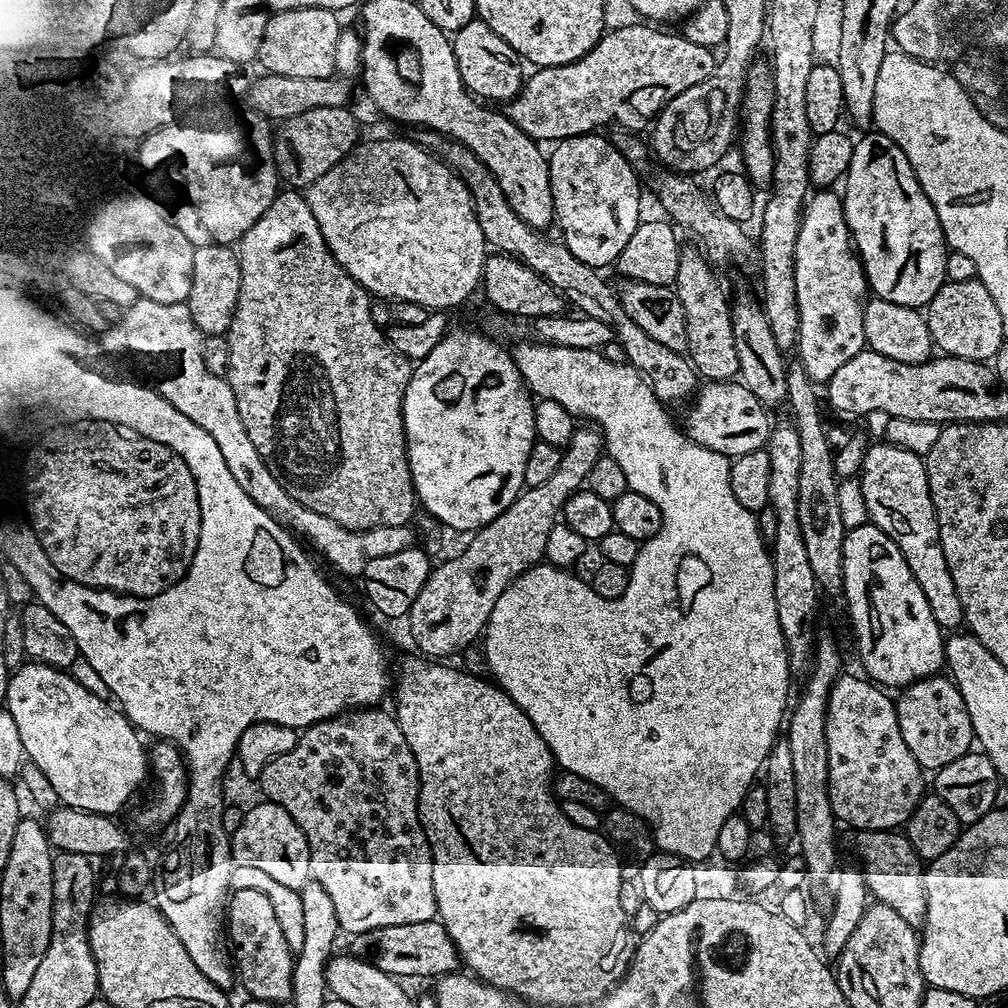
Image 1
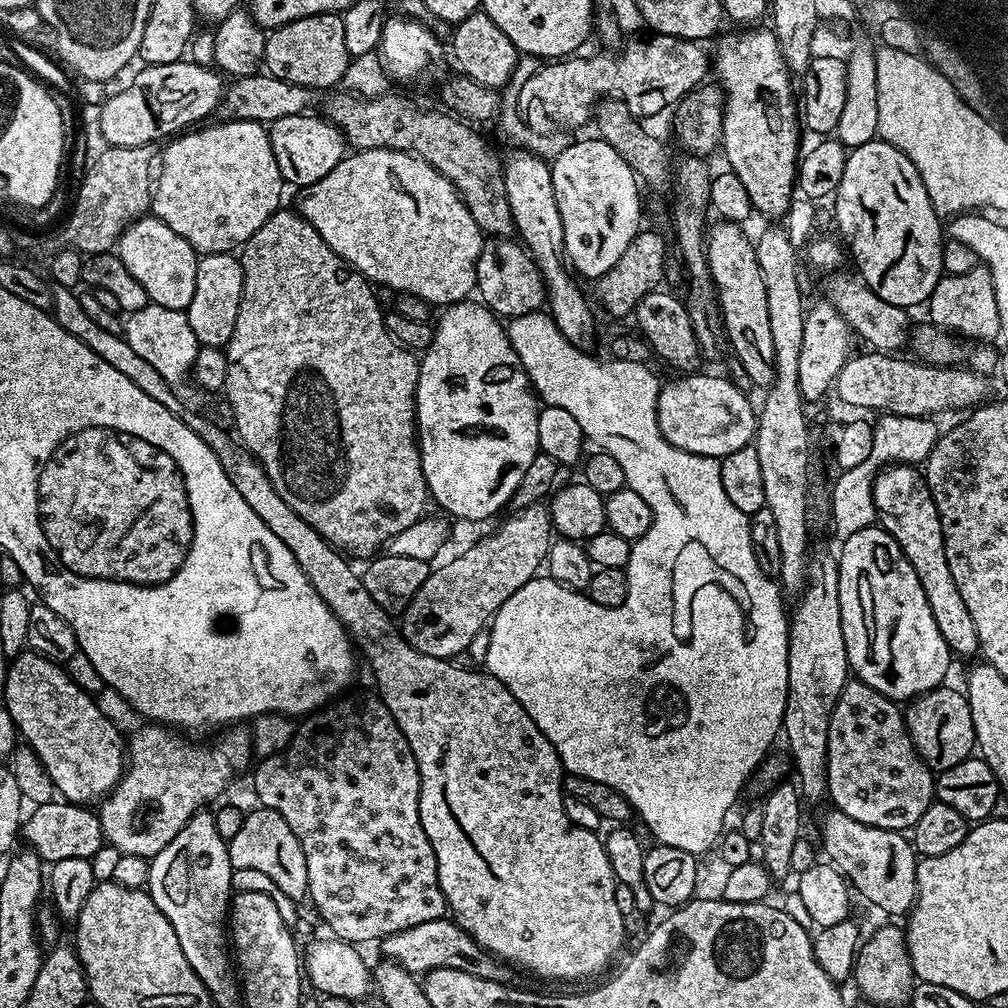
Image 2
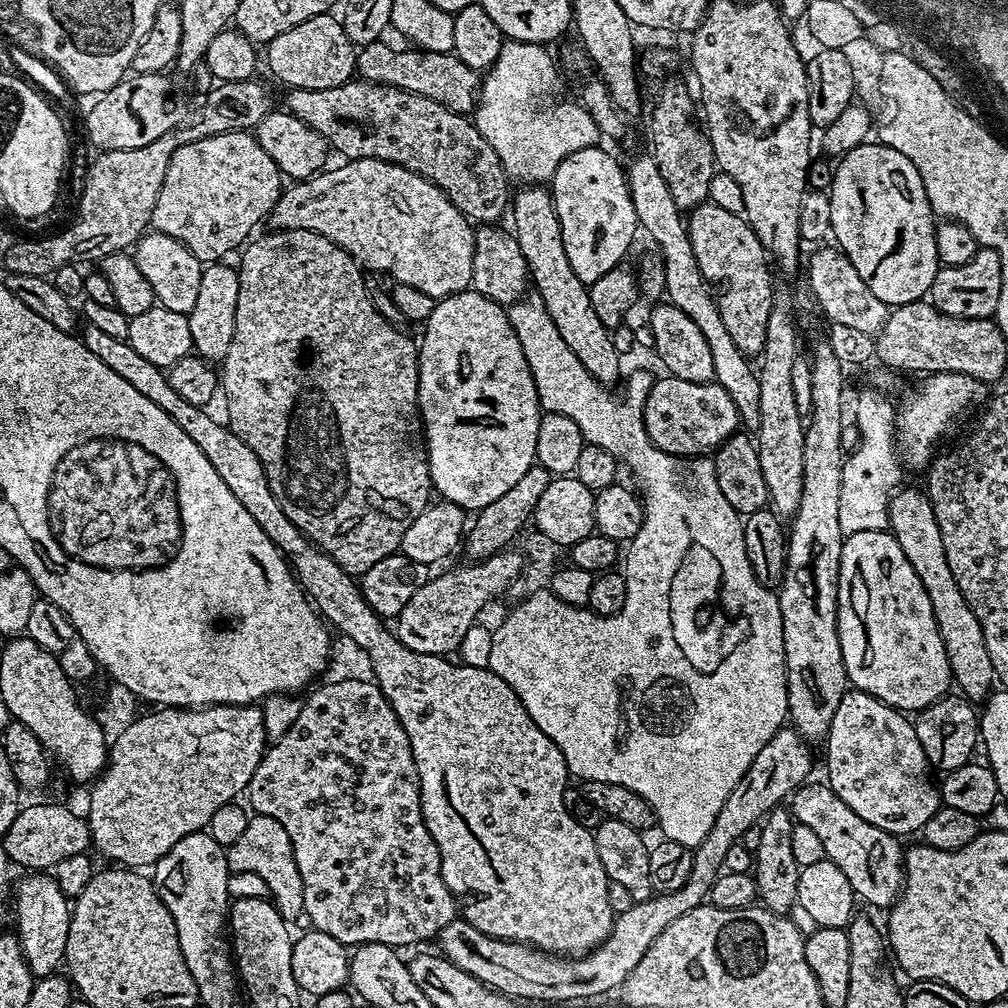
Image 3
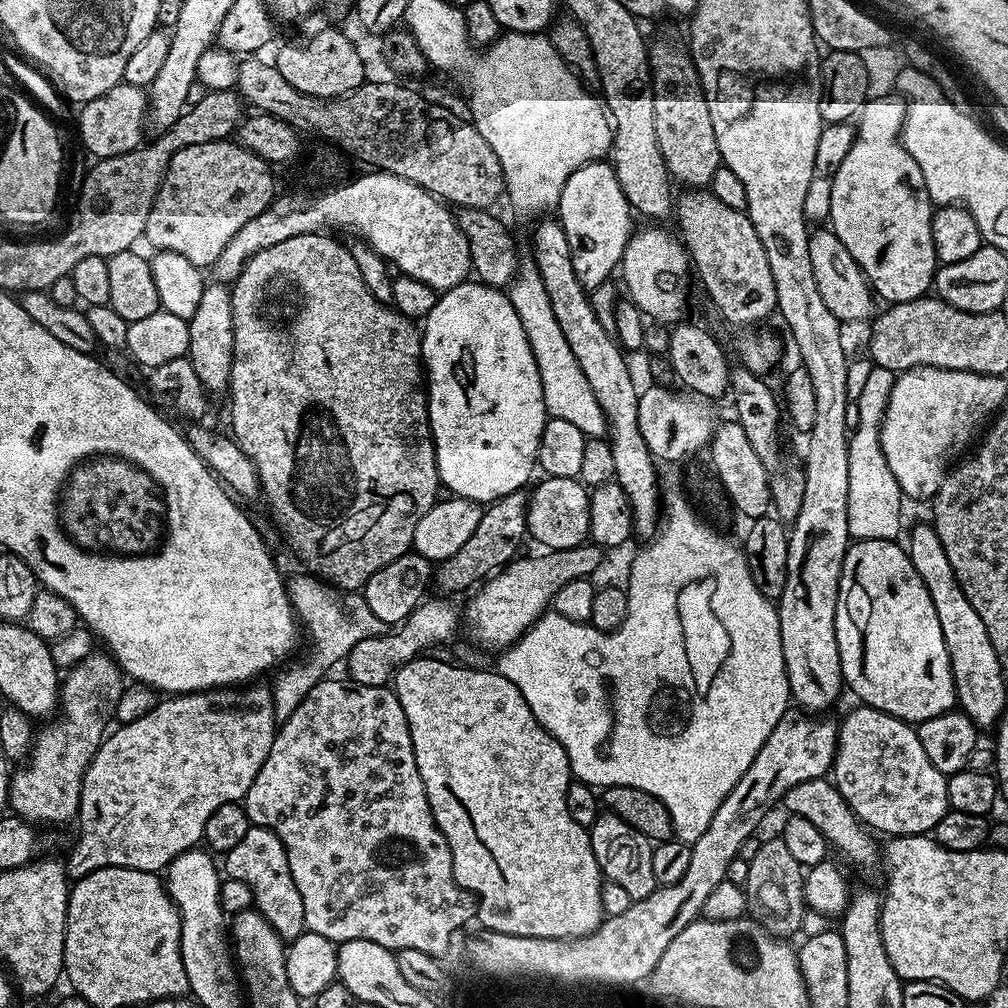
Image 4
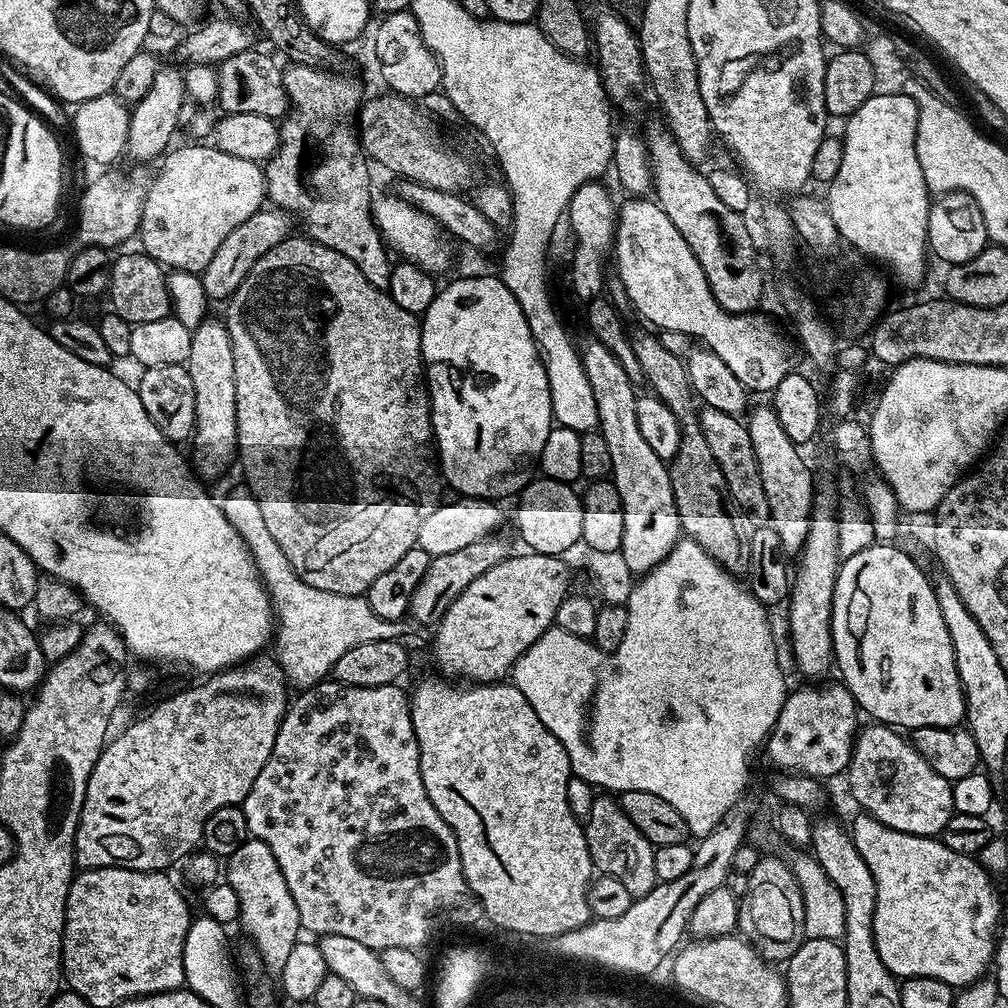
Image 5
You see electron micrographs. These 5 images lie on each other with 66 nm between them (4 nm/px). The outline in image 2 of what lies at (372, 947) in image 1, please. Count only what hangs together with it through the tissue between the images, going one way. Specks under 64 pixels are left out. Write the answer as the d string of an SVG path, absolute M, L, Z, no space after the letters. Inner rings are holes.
M441 918L434 922L422 922L418 926L410 926L410 930L402 930L398 934L390 934L379 941L378 948L385 952L387 959L394 964L401 964L407 972L423 974L430 970L449 968L450 970L466 970L466 974L481 976L487 980L501 982L509 979L509 969L497 960L470 935L462 930L451 918Z

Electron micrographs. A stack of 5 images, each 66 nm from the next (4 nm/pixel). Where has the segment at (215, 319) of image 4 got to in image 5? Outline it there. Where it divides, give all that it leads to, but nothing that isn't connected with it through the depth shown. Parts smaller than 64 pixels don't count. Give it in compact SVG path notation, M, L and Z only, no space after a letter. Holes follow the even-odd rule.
M204 319L196 329L192 330L186 367L190 374L190 382L194 382L194 406L196 407L196 431L193 432L190 441L190 447L192 447L190 460L195 471L205 481L212 480L234 464L238 456L234 350L230 342L228 325L223 319Z

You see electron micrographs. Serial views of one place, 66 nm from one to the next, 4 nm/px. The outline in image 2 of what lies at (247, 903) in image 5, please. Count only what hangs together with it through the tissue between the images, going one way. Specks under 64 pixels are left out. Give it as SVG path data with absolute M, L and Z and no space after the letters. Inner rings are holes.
M263 806L257 807L257 812L249 811L242 822L242 830L234 834L234 838L228 841L228 853L233 869L258 870L261 874L270 877L270 882L274 882L277 892L286 894L286 898L300 902L308 895L308 879L306 878L306 854L302 854L302 846L298 838L294 838L294 830L290 830L290 825L282 814L278 814L272 808Z

